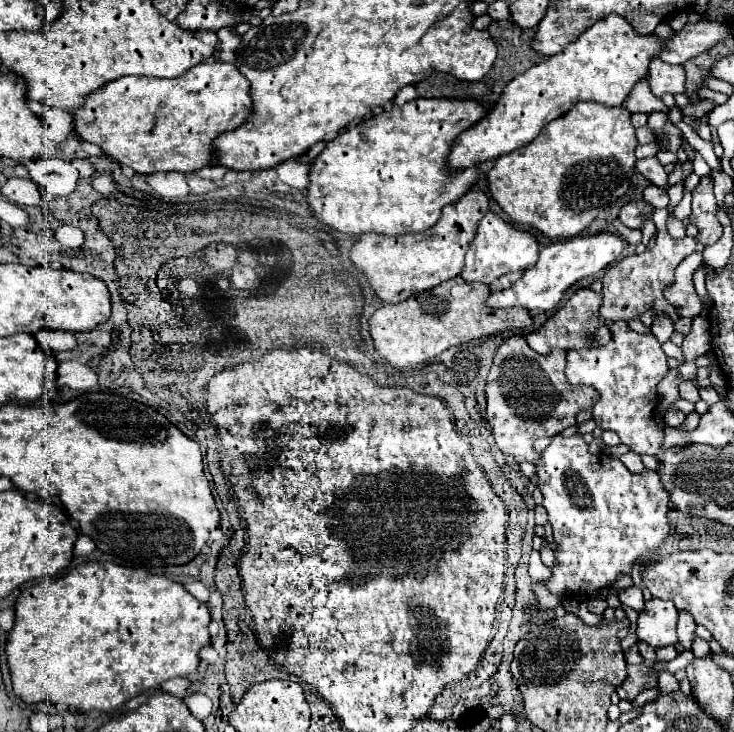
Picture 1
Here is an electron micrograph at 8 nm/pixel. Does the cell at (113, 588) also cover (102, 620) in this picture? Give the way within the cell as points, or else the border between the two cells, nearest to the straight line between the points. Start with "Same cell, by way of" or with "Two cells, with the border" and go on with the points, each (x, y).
Same cell, by way of (106, 613)

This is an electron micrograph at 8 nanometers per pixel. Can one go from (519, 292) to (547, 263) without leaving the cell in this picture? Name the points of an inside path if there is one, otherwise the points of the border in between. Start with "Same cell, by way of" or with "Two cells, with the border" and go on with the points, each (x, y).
Same cell, by way of (523, 292), (542, 268)

